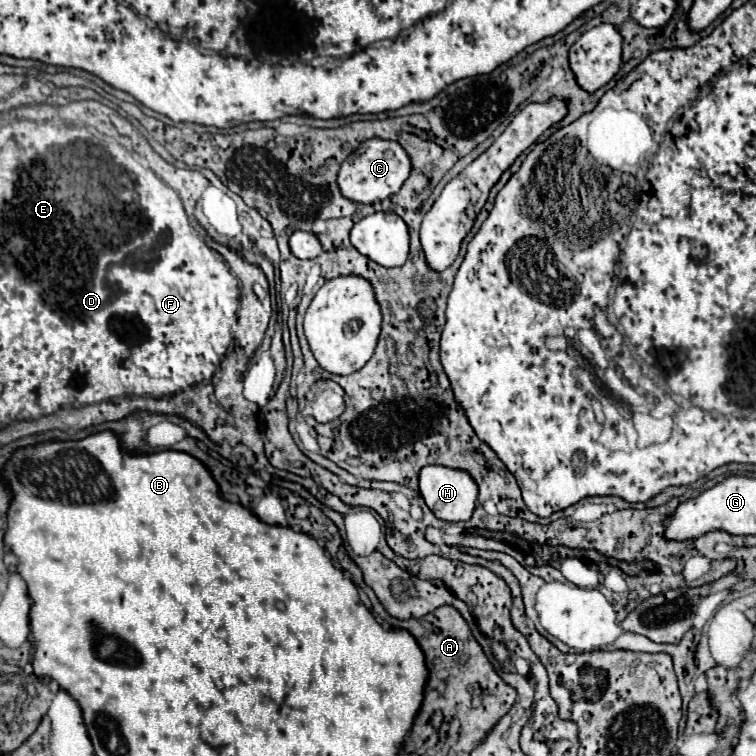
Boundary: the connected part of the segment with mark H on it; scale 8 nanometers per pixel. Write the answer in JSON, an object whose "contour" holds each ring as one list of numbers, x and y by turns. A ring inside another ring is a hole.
{"contour":[[424,466,420,472,420,494,436,518,460,522,472,518,478,484,464,470]]}

